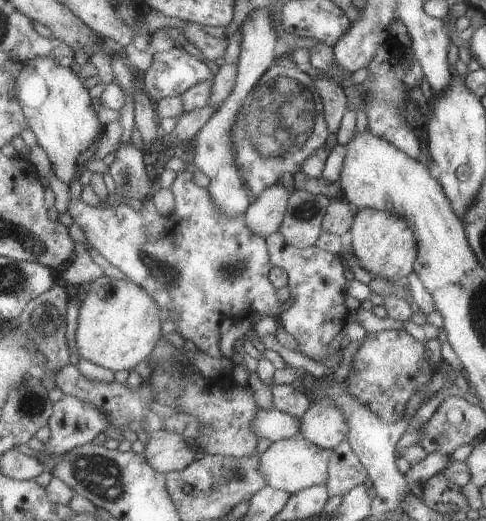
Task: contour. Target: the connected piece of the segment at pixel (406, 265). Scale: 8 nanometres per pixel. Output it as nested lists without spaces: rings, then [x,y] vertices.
[[[358,208],[358,212],[354,213],[351,234],[352,255],[371,278],[388,282],[401,281],[413,272],[416,240],[403,217],[390,211]]]

